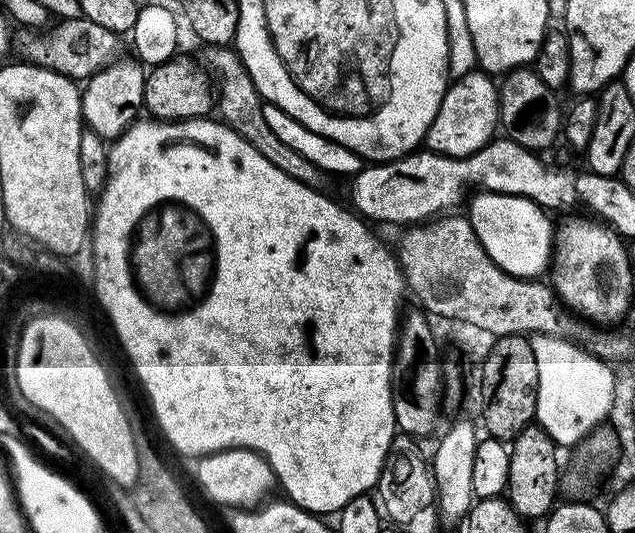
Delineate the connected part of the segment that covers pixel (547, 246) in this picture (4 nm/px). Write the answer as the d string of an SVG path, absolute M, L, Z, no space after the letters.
M487 190L476 192L466 218L471 222L489 260L512 279L531 280L549 267L554 250L554 235L549 213L527 196L500 194Z

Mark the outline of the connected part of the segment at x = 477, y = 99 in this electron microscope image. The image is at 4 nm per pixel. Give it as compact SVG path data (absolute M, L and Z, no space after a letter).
M470 70L466 75L453 79L444 89L444 97L438 106L438 114L434 114L434 122L430 122L426 137L427 151L450 159L462 159L482 150L497 135L500 118L500 97L497 83L482 70Z

